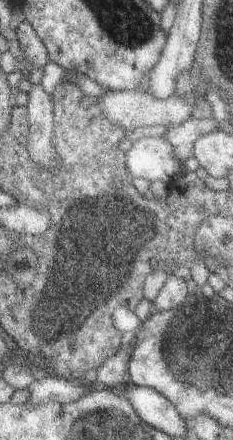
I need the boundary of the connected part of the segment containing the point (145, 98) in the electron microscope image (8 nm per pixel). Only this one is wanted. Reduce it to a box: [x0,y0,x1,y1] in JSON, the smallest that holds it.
[98,89,200,133]

